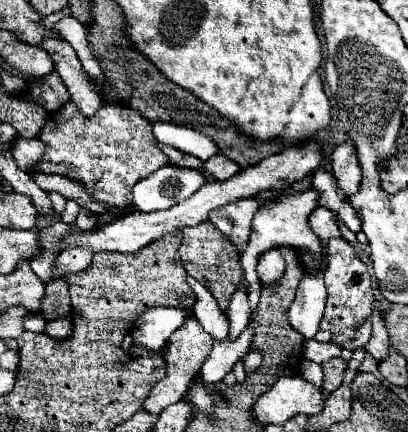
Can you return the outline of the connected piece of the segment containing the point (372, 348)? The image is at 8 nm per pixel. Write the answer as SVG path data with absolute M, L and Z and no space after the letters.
M375 300L373 304L373 334L371 334L371 340L367 344L367 352L379 362L387 356L387 350L389 350L389 334L385 330L385 324L383 324L383 312L381 312L381 302Z

